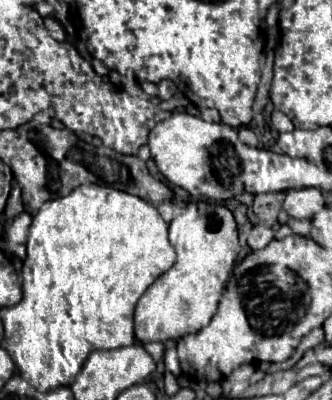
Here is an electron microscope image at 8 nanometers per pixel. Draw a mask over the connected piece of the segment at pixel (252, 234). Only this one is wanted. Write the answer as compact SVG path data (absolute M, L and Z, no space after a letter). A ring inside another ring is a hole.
M260 222L248 232L248 246L250 246L250 250L262 250L272 240L274 240L274 232L268 226L260 224Z

